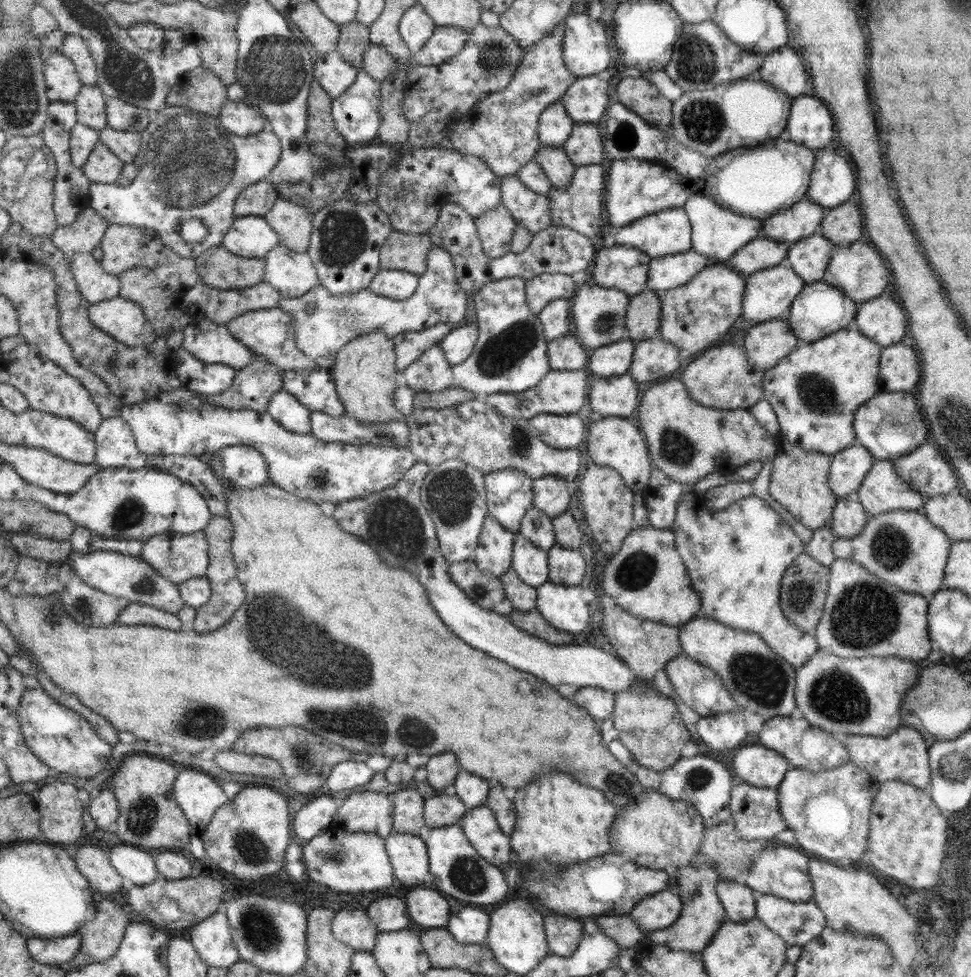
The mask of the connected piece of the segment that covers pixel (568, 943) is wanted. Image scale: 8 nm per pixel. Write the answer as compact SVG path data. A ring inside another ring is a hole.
M548 916L544 920L550 953L568 957L576 952L584 934L584 926L576 921L562 916Z

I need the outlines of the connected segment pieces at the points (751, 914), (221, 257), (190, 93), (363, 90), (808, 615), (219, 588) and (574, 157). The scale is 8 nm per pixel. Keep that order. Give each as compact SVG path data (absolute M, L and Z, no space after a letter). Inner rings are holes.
M721 878L715 891L725 910L725 921L744 923L755 917L754 891L743 881Z
M222 245L204 250L195 260L200 280L213 288L244 289L263 281L264 259L238 256Z
M200 65L188 73L185 73L168 94L166 98L166 106L183 106L198 111L210 116L219 118L220 109L222 105L227 101L227 87L223 82L216 76L216 73L208 67Z
M360 70L350 88L341 96L332 99L332 118L336 130L350 143L368 142L375 138L380 129L380 82L374 80L367 72Z
M799 554L794 562L786 569L786 573L781 580L780 608L796 628L814 637L814 630L822 618L824 604L828 590L828 580L830 575L829 567L820 564L809 554Z
M213 515L203 531L206 542L209 544L209 566L205 576L210 581L211 595L205 605L196 609L194 622L189 626L198 634L212 632L223 627L245 601L244 587L238 580L237 567L231 550L234 536L232 521L227 516Z
M574 123L572 132L562 147L576 167L599 164L606 156L603 138L594 123Z

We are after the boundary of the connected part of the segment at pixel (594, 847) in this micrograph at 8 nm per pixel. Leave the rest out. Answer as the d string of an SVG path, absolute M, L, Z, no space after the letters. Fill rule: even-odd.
M548 772L525 788L512 792L517 815L511 848L520 864L532 860L548 860L556 865L586 862L611 850L608 831L619 810L604 797L602 791L577 782L566 772Z

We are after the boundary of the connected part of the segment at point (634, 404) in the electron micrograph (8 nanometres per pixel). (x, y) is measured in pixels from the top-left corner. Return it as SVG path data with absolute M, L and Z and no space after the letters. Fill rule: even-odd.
M628 375L610 376L592 380L589 386L588 400L590 410L600 416L632 416L638 408L638 388Z

